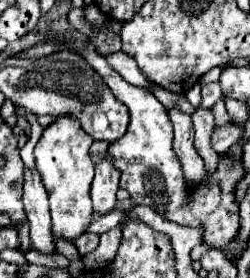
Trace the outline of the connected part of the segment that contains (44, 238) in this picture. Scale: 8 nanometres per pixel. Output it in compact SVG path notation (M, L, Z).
M25 167L23 203L25 203L27 221L29 221L29 227L31 227L33 249L37 249L41 253L55 253L45 187L41 185L41 175L35 169L29 169L29 167Z

